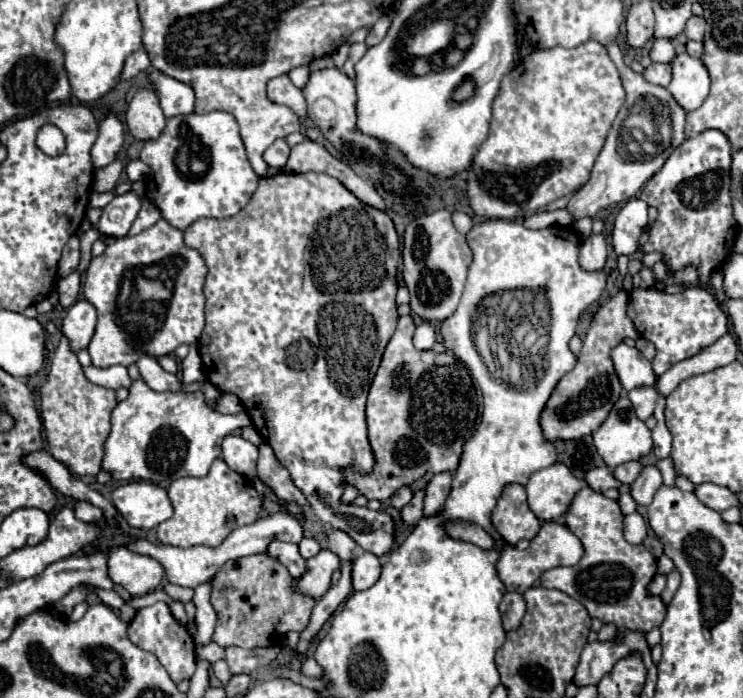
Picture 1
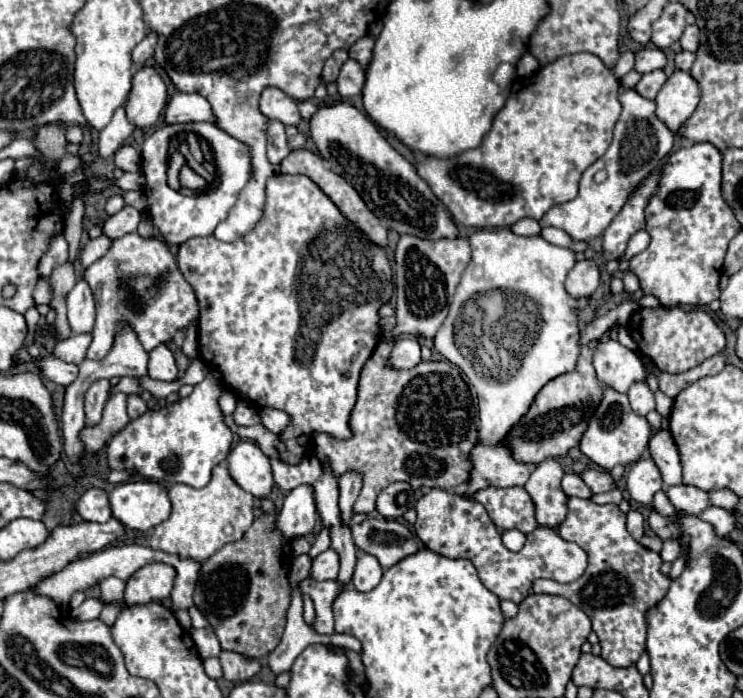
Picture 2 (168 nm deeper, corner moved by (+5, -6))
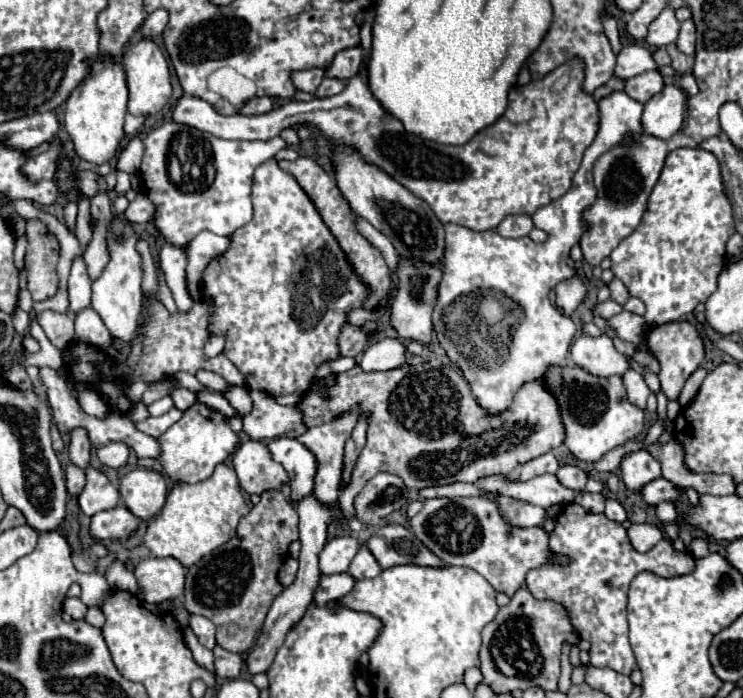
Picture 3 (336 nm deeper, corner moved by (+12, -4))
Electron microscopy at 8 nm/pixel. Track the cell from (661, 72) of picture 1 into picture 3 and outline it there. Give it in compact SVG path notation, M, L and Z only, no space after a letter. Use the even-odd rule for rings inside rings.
M644 71L644 73L628 79L624 91L626 91L632 99L636 99L636 101L640 101L640 103L646 103L646 101L648 101L652 95L656 95L662 87L664 87L664 79L662 79L662 75L660 75L658 71Z

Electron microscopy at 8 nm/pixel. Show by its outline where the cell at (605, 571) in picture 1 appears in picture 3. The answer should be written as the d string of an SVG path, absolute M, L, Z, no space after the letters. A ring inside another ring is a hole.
M568 503L556 517L556 527L550 533L550 549L564 553L570 559L568 567L544 565L534 569L526 577L528 591L536 599L552 599L568 609L574 629L580 639L592 643L590 663L594 667L610 667L618 673L630 675L636 669L636 657L628 643L628 587L632 579L642 573L654 573L660 577L676 577L694 569L694 557L688 553L676 553L668 539L662 539L648 553L640 553L632 547L622 523L608 519L604 513L590 513L578 503Z

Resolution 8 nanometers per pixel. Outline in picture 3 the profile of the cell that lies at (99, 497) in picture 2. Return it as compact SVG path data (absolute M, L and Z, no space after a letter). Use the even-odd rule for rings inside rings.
M88 467L86 485L78 497L78 507L84 515L92 517L100 511L114 509L120 503L118 495L120 493L116 491L116 487L100 471L96 471L94 467Z

